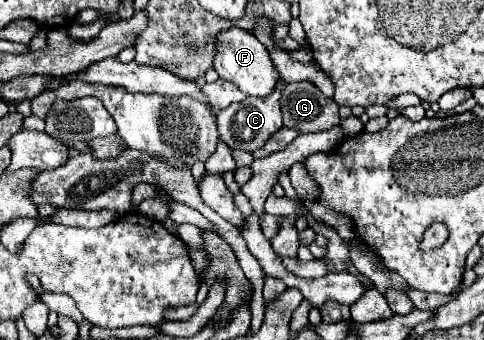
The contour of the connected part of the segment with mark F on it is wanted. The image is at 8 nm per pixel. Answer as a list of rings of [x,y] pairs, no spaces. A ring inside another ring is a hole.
[[[232,27],[230,31],[222,31],[216,39],[216,57],[214,57],[214,69],[216,73],[234,83],[242,93],[252,95],[252,97],[268,97],[274,87],[280,81],[280,73],[276,69],[276,65],[270,59],[268,49],[248,31],[240,29],[240,27]]]

